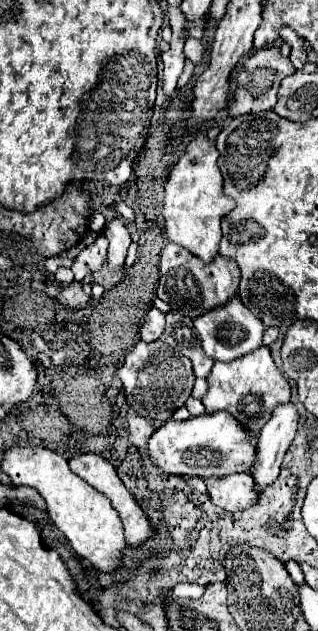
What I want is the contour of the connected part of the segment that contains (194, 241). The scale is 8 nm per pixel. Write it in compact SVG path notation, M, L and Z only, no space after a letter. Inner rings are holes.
M198 134L172 166L166 180L166 198L162 216L166 220L166 234L170 242L188 248L194 256L210 262L218 254L218 244L222 238L220 222L234 208L234 200L222 190L222 174L218 168L216 142L206 134Z

